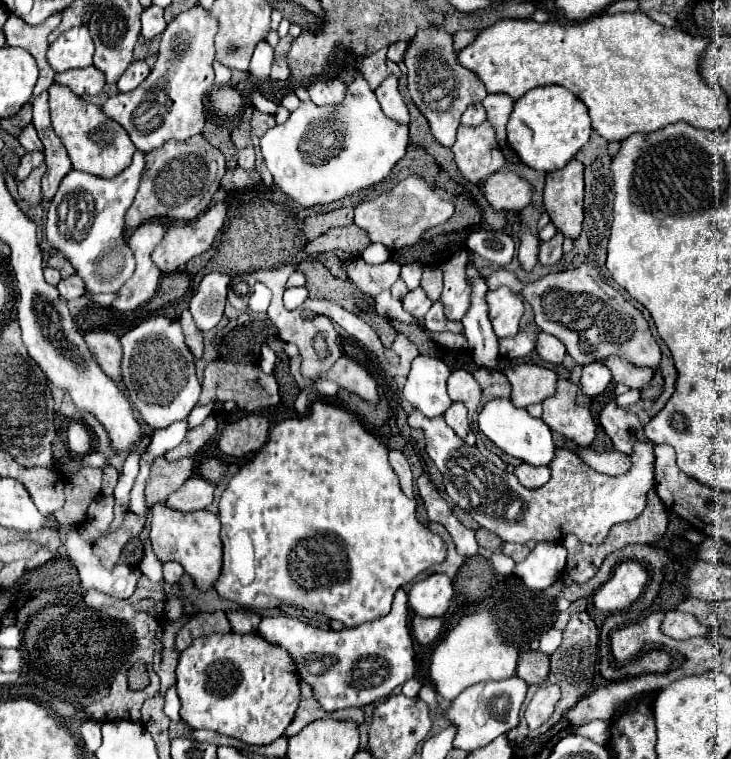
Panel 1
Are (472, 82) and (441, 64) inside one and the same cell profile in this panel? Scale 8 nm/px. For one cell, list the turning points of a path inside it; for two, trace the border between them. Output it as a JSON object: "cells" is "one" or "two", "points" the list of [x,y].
{"cells":"one","points":[[455,74]]}

